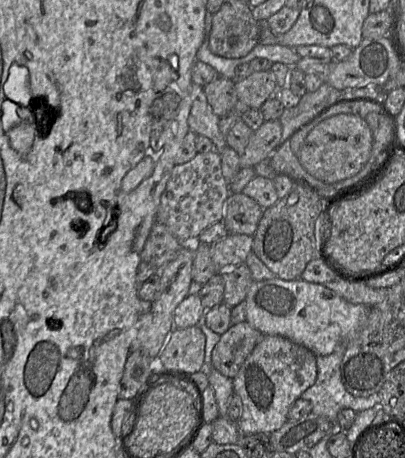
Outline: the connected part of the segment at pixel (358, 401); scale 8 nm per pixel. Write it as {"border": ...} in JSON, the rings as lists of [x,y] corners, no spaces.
{"border":[[[342,343],[331,354],[317,356],[316,382],[300,397],[311,403],[313,413],[325,417],[332,424],[337,424],[338,413],[344,408],[361,412],[380,404],[378,393],[355,397],[345,389],[340,372],[345,350],[346,343]]]}

